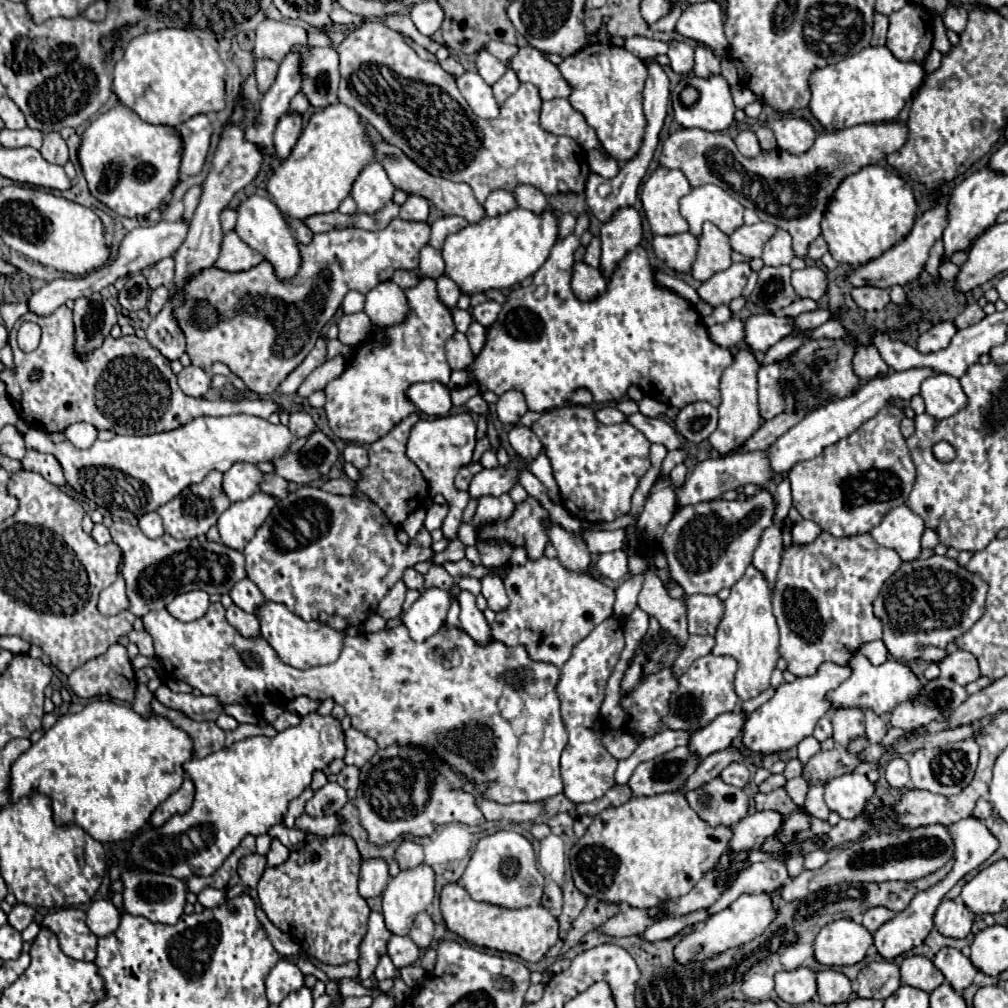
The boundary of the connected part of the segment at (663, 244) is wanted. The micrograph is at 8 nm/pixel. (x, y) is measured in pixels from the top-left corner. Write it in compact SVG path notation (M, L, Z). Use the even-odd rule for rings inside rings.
M690 233L668 235L668 237L654 237L652 241L654 253L660 261L664 261L670 269L678 273L690 273L692 263L696 261L698 239Z

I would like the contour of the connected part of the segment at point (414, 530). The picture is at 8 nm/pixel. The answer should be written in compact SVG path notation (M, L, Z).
M420 508L412 512L408 518L402 523L402 528L406 531L409 539L412 540L417 535L418 531L423 527L423 522L426 517L426 509Z

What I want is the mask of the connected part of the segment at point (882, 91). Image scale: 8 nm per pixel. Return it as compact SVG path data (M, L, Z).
M866 47L860 53L846 57L836 65L816 69L810 75L812 99L808 109L826 131L838 131L860 123L894 121L904 103L912 97L912 91L922 85L924 75L920 63L896 61L888 47Z

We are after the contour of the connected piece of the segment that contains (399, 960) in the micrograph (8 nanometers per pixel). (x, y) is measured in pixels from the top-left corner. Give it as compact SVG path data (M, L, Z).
M392 935L388 939L386 953L392 959L396 969L408 967L408 965L416 963L418 957L420 957L420 949L416 947L416 943L410 937L400 937L400 935Z

